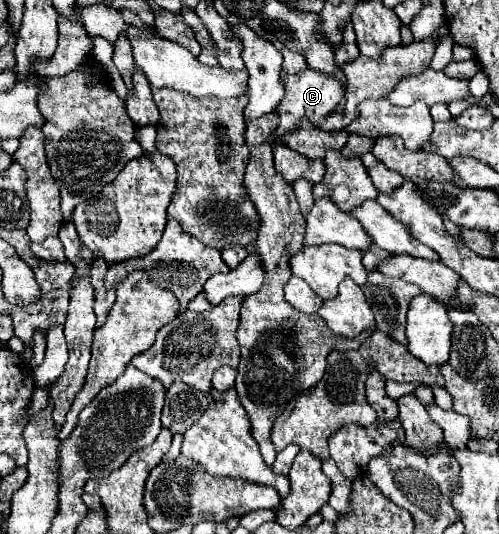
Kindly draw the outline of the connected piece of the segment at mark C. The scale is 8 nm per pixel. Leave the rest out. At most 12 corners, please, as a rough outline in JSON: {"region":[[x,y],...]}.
{"region":[[306,69],[282,73],[280,143],[300,121],[318,127],[344,97],[340,81]]}

